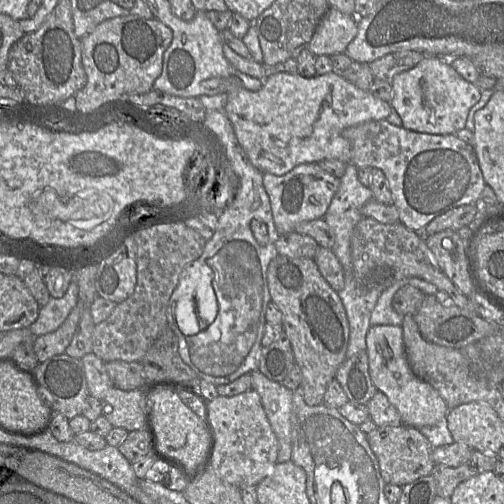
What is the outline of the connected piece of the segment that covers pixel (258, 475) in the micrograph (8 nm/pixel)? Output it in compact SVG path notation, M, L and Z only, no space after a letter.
M254 389L231 397L218 395L209 401L209 419L215 433L210 468L218 477L238 487L256 487L273 472L277 464L278 440Z

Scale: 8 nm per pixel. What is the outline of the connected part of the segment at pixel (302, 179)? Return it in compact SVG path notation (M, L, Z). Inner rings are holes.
M317 163L300 164L282 176L263 173L263 186L270 200L274 224L279 235L293 232L301 222L323 218L339 184L340 179L323 171Z

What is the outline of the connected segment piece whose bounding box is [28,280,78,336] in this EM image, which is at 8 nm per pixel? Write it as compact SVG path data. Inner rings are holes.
M72 280L64 295L60 298L50 298L48 302L39 307L39 312L36 320L28 327L32 336L40 336L47 333L51 333L59 328L65 321L71 310L77 303L78 287L75 280Z

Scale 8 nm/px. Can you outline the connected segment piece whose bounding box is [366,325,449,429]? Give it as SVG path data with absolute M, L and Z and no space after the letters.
M378 325L369 328L366 335L368 372L377 391L383 393L398 411L403 425L421 428L434 426L446 418L448 408L439 393L411 370L404 348L401 326Z

